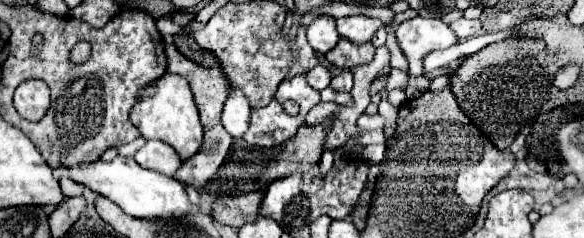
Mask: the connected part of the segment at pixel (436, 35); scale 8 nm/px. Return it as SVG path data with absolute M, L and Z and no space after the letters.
M416 16L396 26L396 38L410 62L410 76L418 76L422 70L422 58L430 50L444 50L458 44L454 30L442 20L428 20Z

